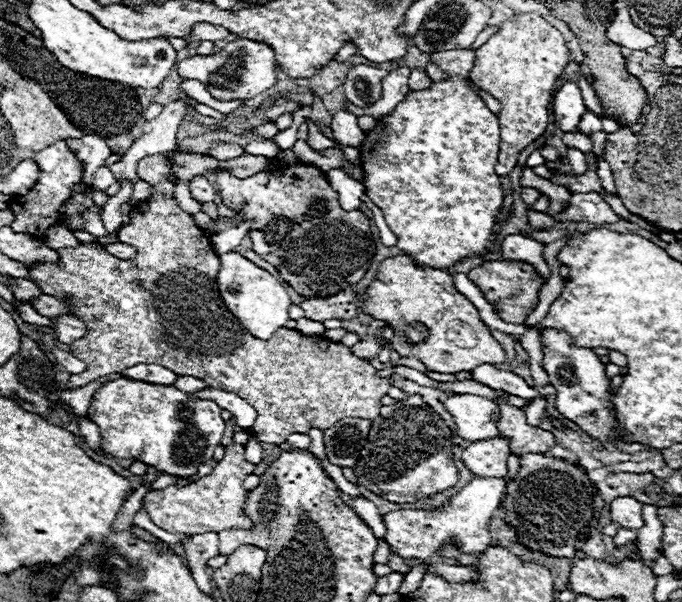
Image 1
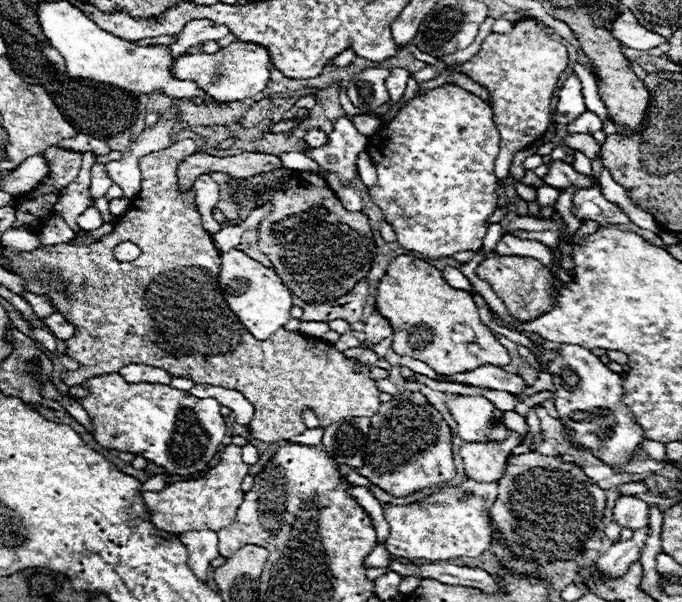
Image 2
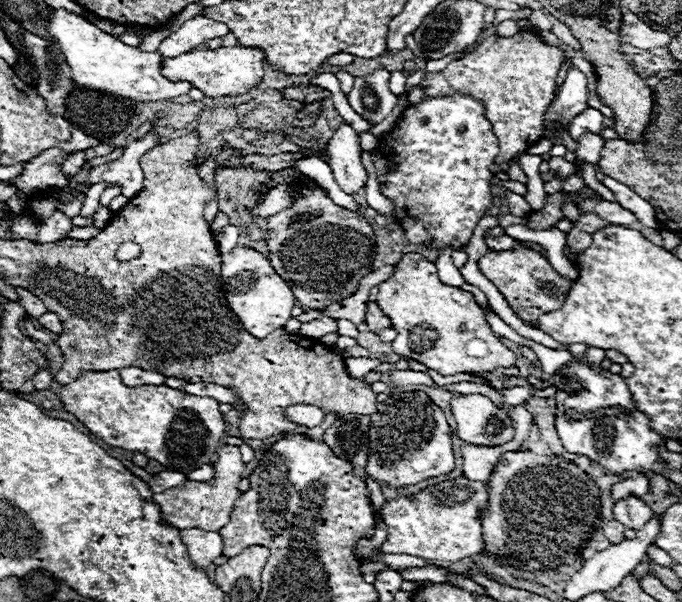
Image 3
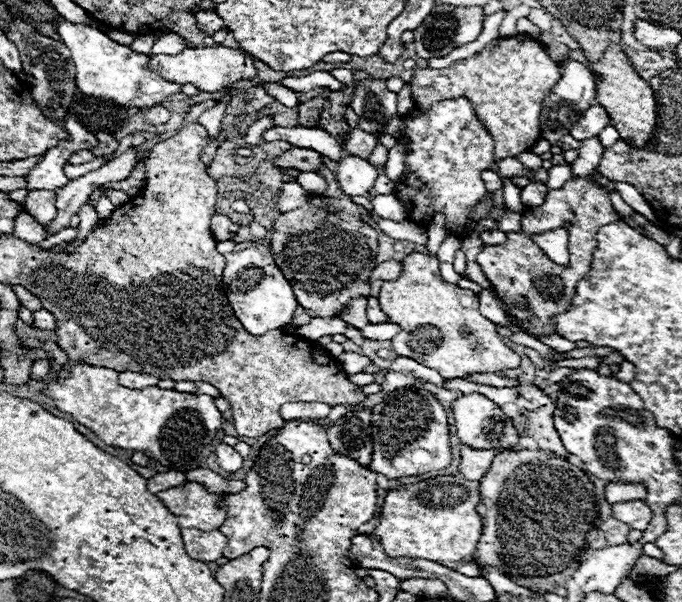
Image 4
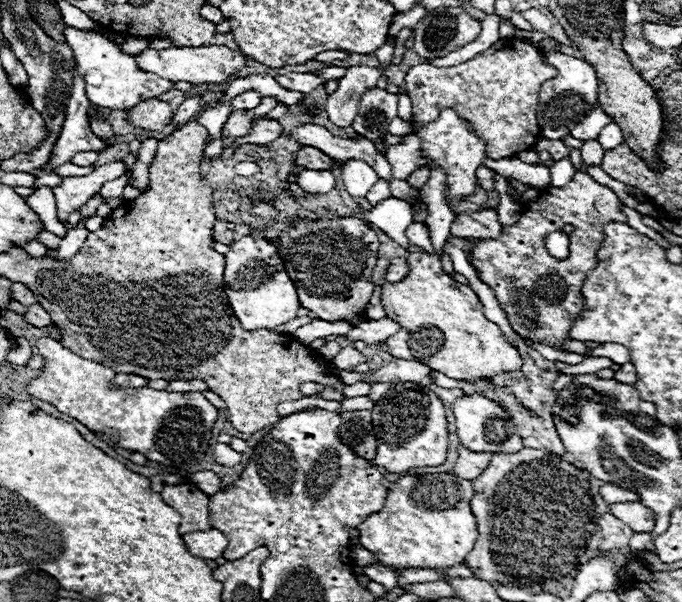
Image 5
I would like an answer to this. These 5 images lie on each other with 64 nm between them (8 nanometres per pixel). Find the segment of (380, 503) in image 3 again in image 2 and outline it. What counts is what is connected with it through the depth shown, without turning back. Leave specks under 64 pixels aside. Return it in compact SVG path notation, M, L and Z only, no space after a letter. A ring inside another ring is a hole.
M341 464L339 468L340 471L348 477L351 483L358 486L367 487L368 489L371 489L373 487L373 484L367 478L364 478L362 475L358 474L349 466Z

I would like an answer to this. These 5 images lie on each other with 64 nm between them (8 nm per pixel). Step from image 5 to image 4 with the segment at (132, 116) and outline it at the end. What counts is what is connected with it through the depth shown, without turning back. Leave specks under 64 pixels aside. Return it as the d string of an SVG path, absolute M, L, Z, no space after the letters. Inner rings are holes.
M162 106L148 108L146 122L150 122L150 124L164 124L164 122L168 122L168 118L170 118L170 112L166 108L162 108Z

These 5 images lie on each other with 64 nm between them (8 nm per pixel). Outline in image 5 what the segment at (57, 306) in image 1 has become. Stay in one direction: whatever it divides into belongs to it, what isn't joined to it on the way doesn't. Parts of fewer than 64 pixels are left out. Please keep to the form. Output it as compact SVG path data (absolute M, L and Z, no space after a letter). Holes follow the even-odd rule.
M12 284L12 298L18 300L20 304L24 304L24 306L36 304L36 296L24 284Z

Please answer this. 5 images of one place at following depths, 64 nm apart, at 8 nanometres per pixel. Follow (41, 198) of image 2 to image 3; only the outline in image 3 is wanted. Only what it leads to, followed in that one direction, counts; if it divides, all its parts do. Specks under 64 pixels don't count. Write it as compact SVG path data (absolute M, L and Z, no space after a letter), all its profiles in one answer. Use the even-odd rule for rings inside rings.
M72 152L72 154L68 154L66 160L62 162L64 176L70 180L72 176L78 174L78 170L82 168L82 164L84 164L84 152Z

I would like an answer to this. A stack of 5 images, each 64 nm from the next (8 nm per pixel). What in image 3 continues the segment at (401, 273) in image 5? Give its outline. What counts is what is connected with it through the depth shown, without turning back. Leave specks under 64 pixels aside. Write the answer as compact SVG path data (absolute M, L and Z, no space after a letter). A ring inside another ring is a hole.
M384 266L376 272L370 272L368 276L364 276L358 284L358 290L348 296L346 300L340 300L332 306L328 306L326 310L308 310L304 314L298 316L300 322L308 322L308 320L314 320L314 318L320 318L320 314L328 316L328 318L334 318L334 320L350 320L352 324L360 324L364 322L364 316L366 316L366 304L368 304L368 294L370 294L370 288L384 282L384 278L390 278L392 276L392 266Z

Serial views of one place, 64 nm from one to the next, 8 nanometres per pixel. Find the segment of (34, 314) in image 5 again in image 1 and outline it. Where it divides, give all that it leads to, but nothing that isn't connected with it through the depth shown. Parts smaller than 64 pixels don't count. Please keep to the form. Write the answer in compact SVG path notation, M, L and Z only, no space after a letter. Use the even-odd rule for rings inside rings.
M64 316L64 318L56 318L54 320L56 328L54 332L58 334L58 340L64 344L72 344L74 340L80 340L84 334L88 334L86 322L82 322L76 316Z

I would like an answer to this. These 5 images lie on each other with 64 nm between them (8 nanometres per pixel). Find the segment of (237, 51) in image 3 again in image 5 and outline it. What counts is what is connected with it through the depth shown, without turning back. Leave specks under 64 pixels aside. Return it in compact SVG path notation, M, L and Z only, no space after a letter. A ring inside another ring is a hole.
M198 46L198 48L170 48L170 50L152 50L146 48L136 56L136 62L142 70L158 74L170 82L190 82L190 84L224 84L238 70L246 66L246 56L242 52L230 50L226 46Z

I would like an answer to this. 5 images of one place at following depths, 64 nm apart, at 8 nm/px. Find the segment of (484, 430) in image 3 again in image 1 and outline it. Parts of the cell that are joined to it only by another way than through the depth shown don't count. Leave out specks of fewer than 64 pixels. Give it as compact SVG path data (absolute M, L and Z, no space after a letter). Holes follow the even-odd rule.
M452 394L448 396L444 406L454 416L454 422L458 426L456 434L460 438L468 442L478 442L478 440L500 436L496 428L498 410L494 402L490 402L488 398L470 396L470 394L464 394L464 396Z

